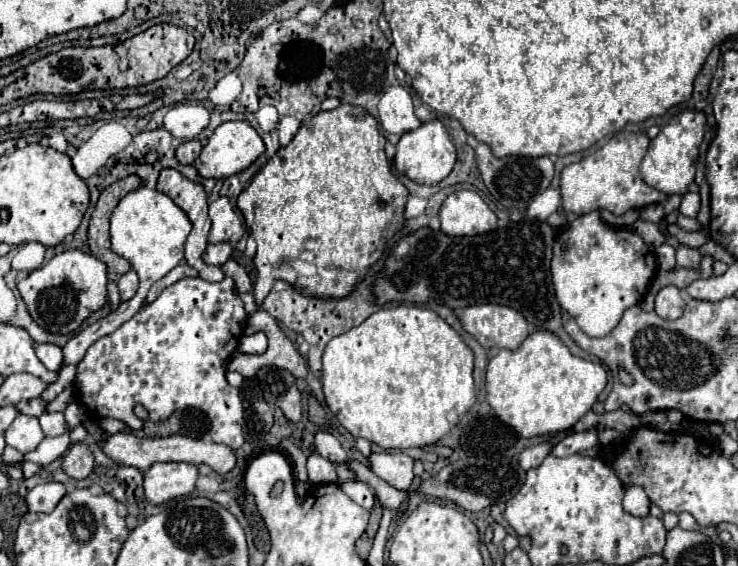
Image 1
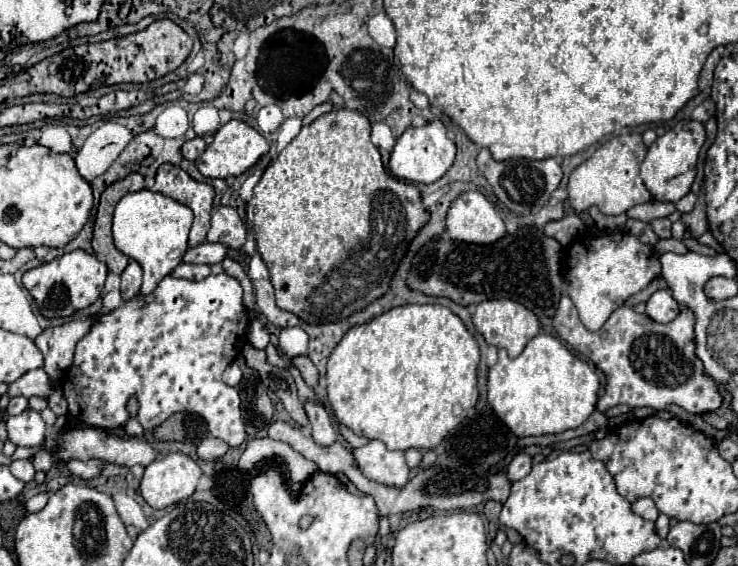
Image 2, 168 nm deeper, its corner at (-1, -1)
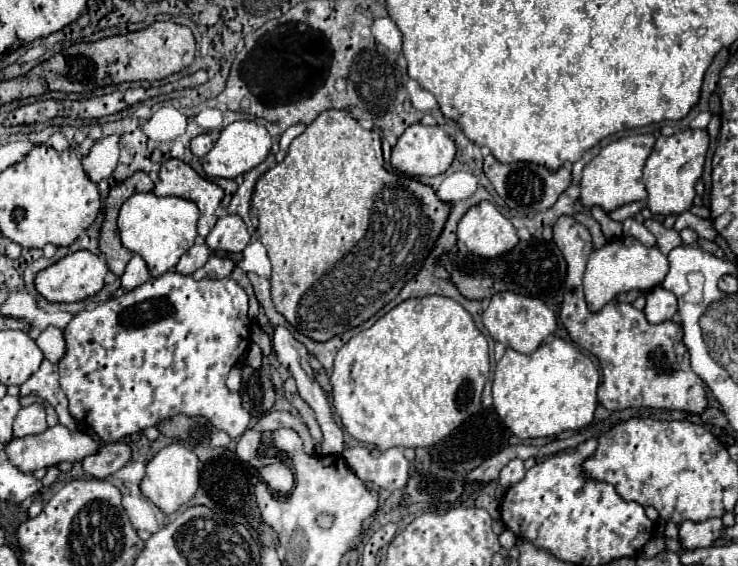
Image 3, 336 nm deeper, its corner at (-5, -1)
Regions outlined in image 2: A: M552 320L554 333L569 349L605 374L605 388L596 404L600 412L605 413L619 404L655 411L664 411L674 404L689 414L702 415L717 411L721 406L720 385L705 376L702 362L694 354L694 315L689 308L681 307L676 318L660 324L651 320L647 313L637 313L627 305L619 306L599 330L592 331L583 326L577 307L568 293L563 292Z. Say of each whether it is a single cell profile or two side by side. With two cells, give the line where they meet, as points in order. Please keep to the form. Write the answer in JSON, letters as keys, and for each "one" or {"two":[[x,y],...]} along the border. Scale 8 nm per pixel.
{"A":"one"}

